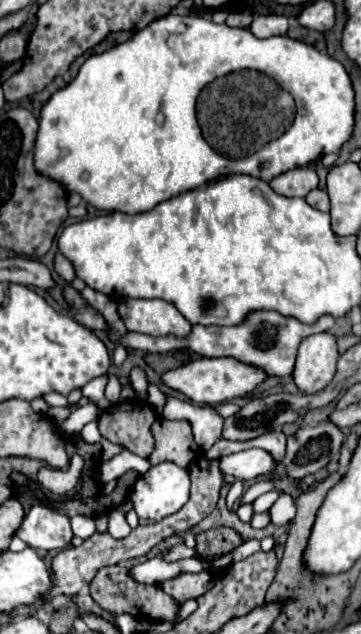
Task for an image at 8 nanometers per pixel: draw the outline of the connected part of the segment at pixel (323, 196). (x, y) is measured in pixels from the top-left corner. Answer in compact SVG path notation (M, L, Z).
M320 188L312 190L308 196L306 196L306 202L312 206L312 208L318 208L322 212L328 212L330 210L330 202L328 202L328 194Z

